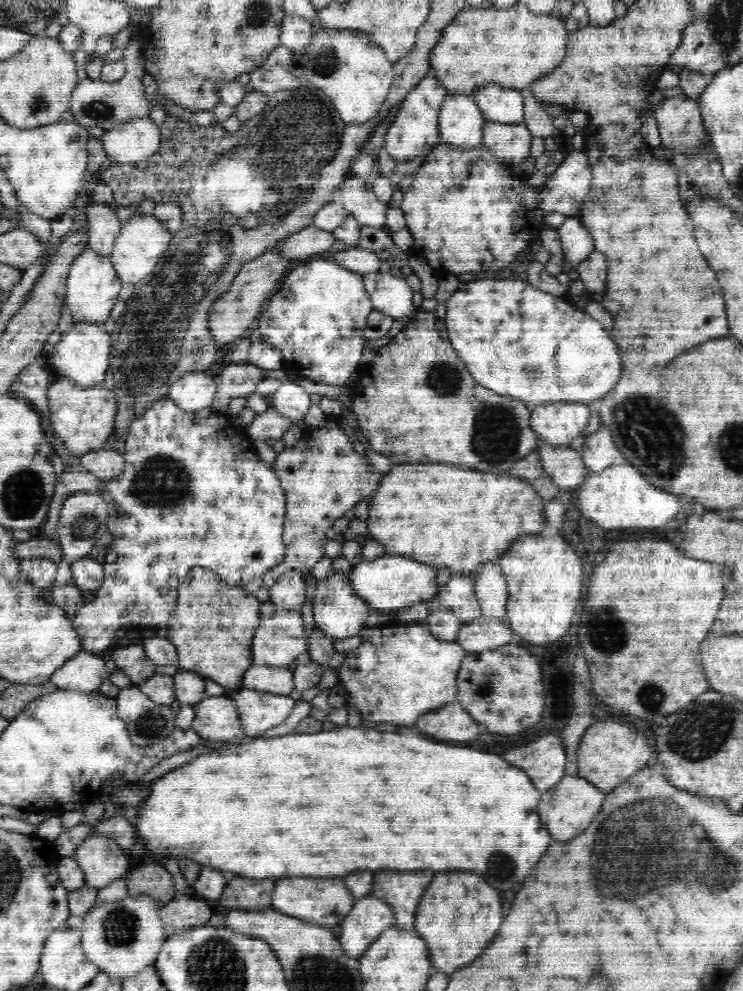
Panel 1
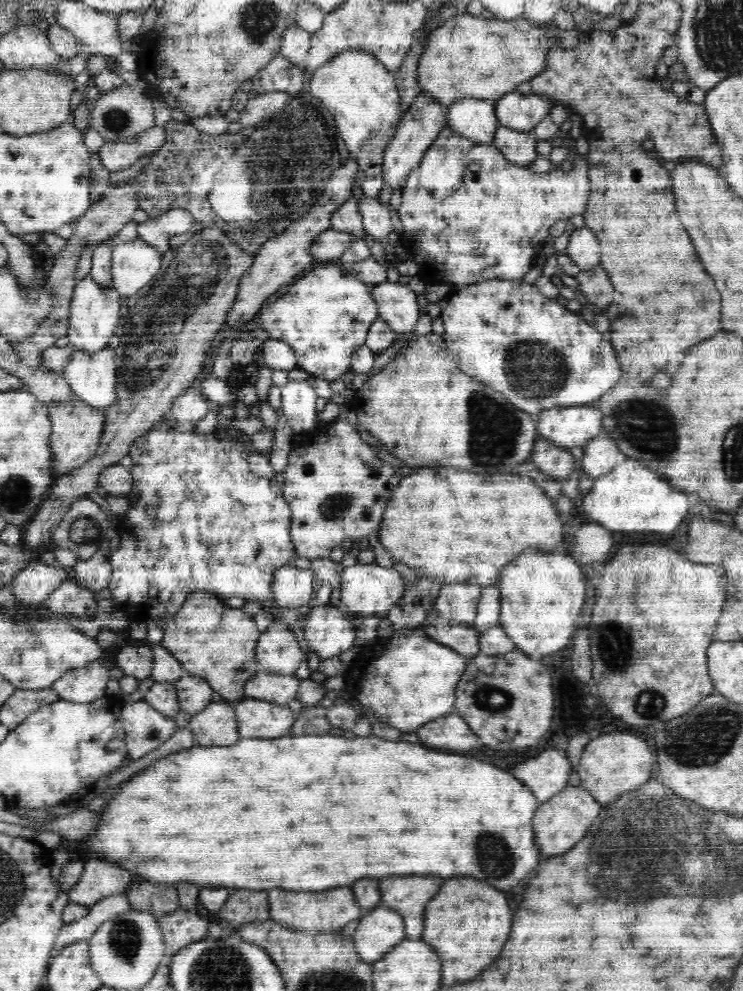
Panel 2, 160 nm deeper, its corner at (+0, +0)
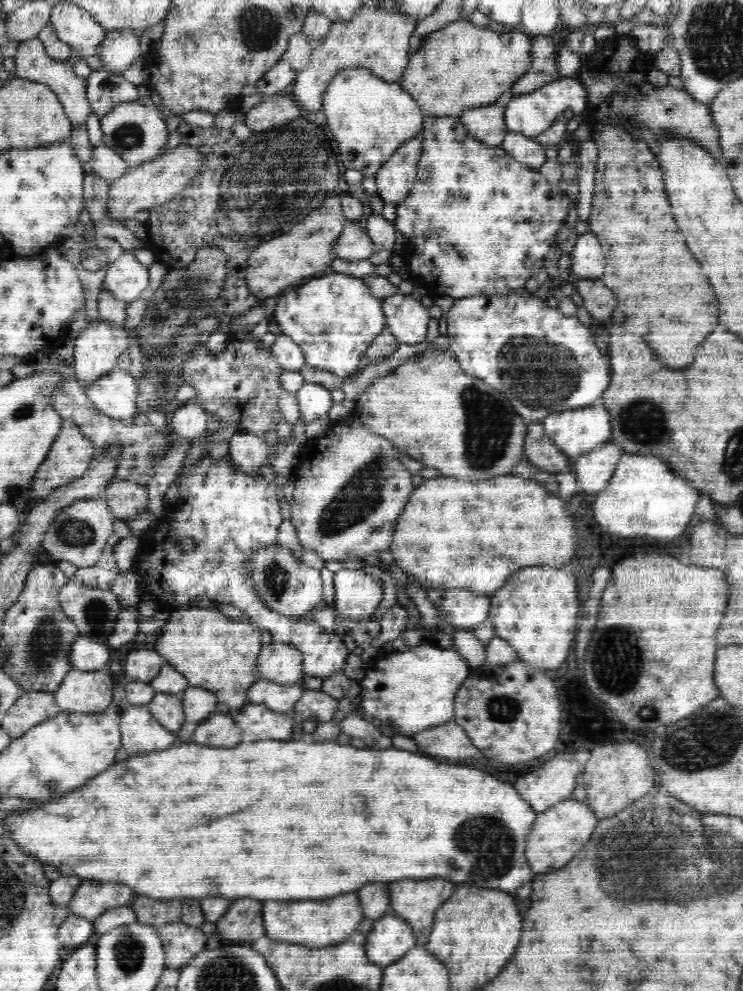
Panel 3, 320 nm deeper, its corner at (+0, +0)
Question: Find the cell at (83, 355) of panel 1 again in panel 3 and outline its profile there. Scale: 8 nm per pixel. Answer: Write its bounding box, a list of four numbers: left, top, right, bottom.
[83,366,138,422]

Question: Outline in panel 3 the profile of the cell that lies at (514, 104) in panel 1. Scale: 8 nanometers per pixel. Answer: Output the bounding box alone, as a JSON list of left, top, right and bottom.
[504,78,587,139]

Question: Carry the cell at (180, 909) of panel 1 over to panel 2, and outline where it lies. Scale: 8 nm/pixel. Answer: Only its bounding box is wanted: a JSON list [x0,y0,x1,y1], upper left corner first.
[158,907,211,961]

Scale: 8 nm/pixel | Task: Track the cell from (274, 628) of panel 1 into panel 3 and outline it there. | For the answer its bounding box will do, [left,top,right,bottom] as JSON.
[257,641,304,684]

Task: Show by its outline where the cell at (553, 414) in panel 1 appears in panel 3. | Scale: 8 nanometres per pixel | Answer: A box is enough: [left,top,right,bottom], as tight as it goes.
[542,408,612,457]

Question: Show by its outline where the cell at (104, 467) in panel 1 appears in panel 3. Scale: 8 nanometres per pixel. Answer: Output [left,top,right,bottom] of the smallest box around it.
[103,477,148,522]

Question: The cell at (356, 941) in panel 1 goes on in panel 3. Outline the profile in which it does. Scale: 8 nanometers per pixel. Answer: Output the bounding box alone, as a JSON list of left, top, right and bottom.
[364,912,416,968]

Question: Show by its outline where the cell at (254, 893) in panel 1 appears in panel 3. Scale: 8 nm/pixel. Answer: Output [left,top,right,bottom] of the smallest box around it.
[215,898,265,946]

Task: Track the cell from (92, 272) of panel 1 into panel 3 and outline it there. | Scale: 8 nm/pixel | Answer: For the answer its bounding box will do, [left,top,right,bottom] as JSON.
[74,320,128,385]

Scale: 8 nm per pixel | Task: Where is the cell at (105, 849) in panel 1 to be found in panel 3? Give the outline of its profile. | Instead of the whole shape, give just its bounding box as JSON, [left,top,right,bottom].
[69,880,132,923]

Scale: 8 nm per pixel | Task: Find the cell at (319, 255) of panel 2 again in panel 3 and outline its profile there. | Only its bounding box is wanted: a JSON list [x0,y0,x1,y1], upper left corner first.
[334,221,375,260]

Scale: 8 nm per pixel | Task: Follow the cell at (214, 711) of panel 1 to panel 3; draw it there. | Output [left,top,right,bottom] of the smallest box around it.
[190,713,241,746]

